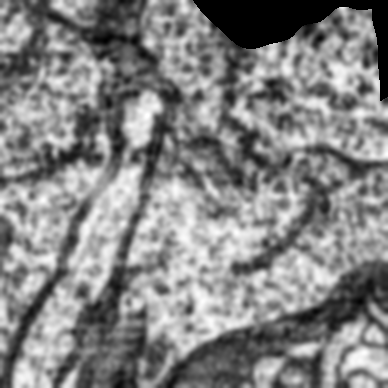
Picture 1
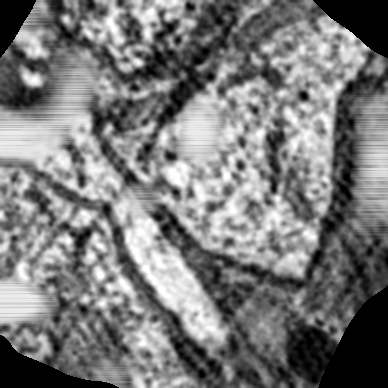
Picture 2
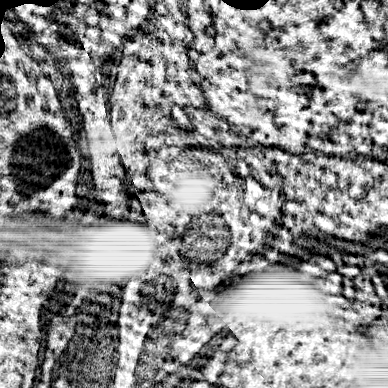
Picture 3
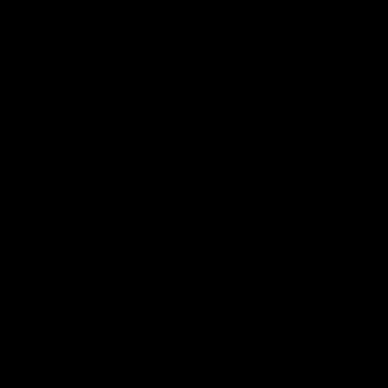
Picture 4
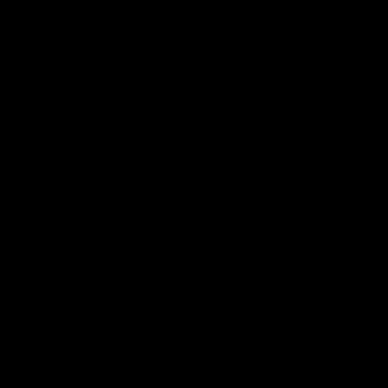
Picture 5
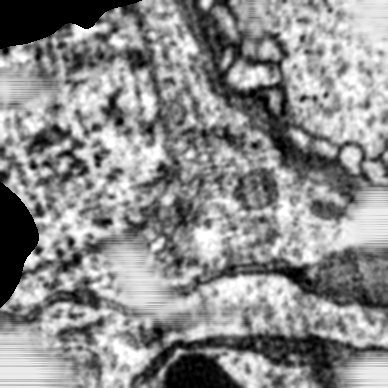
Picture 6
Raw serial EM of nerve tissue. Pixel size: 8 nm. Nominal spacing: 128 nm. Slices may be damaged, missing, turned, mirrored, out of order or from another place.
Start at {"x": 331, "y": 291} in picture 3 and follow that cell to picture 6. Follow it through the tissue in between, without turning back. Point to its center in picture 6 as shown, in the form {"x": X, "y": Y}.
{"x": 268, "y": 48}

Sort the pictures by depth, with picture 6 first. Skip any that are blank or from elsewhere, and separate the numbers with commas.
6, 3, 1, 2

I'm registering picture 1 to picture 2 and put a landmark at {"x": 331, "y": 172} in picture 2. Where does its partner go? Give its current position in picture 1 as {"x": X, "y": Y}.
{"x": 292, "y": 312}

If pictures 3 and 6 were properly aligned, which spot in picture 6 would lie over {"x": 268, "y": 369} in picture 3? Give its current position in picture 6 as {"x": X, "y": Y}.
{"x": 374, "y": 66}

